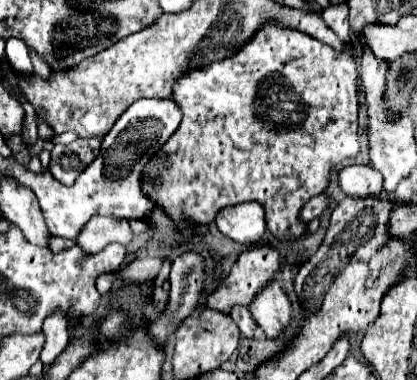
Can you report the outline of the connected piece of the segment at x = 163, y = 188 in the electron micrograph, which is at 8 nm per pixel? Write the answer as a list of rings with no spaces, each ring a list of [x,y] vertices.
[[[267,22],[253,34],[253,38],[241,50],[233,52],[229,58],[211,62],[205,68],[191,70],[191,72],[183,74],[181,78],[177,78],[177,82],[173,84],[173,102],[181,108],[183,120],[181,120],[177,132],[167,140],[167,144],[145,166],[145,170],[143,170],[145,194],[151,200],[155,200],[159,206],[163,206],[165,212],[179,224],[179,228],[185,226],[185,220],[191,220],[195,224],[201,224],[205,220],[205,224],[209,224],[215,220],[217,212],[225,206],[233,206],[233,204],[241,204],[241,202],[259,202],[265,208],[265,220],[269,224],[269,230],[277,240],[299,240],[307,232],[307,226],[303,222],[299,222],[301,206],[305,206],[305,202],[309,198],[321,194],[329,186],[331,170],[337,164],[341,164],[349,158],[355,158],[361,152],[355,78],[357,78],[357,70],[355,70],[355,58],[353,58],[351,50],[347,50],[347,48],[333,50],[325,42],[317,42],[315,38],[309,38],[309,34],[301,34],[299,30],[279,26],[277,22]]]

